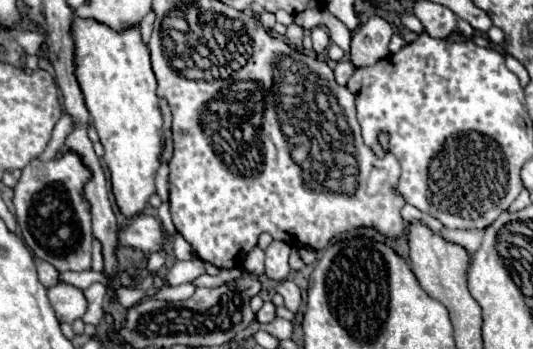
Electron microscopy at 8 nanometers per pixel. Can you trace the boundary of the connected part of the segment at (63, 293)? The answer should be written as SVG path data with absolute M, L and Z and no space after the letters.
M64 282L48 288L48 300L56 312L56 318L68 324L82 318L88 306L82 290L72 284L64 284Z

